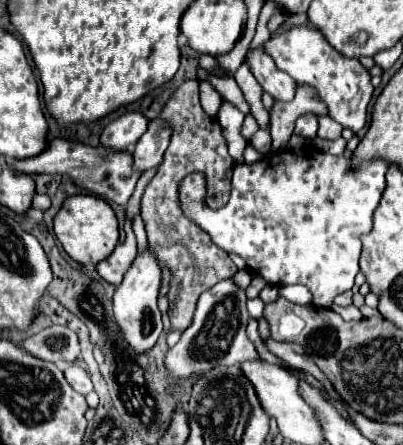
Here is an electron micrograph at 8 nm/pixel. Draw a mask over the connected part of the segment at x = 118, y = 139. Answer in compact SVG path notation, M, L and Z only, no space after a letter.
M129 111L109 123L101 135L101 145L113 149L133 149L139 137L147 131L149 119L141 111Z

